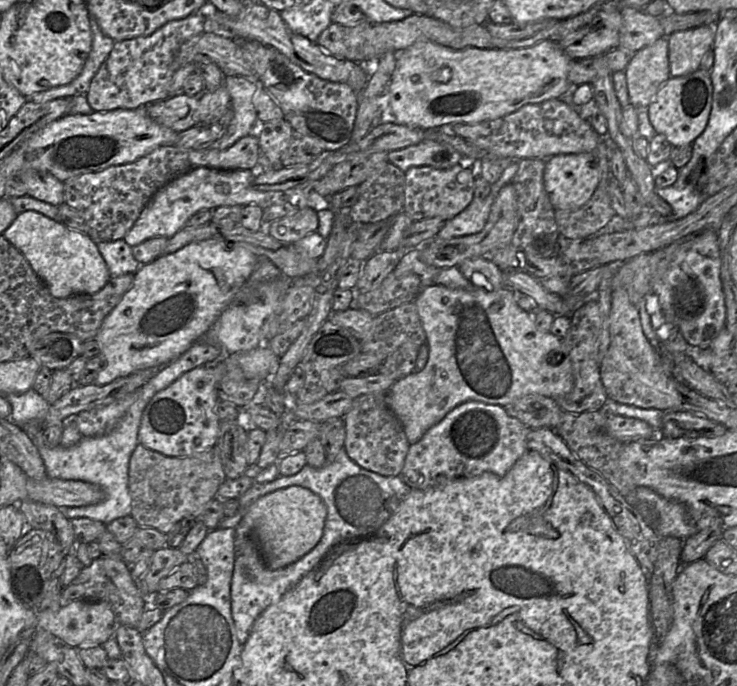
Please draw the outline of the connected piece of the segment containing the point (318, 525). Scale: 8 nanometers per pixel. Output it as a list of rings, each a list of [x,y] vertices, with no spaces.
[[[291,486],[266,494],[247,509],[237,533],[243,531],[255,540],[269,569],[284,568],[309,553],[320,541],[326,521],[326,506],[311,490]]]

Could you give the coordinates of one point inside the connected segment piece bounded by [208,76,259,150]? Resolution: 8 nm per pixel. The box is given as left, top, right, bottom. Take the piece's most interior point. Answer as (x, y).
(242, 90)

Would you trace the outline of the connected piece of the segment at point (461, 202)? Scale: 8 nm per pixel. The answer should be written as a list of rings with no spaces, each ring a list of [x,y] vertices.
[[[456,165],[449,170],[432,167],[411,168],[405,173],[405,193],[402,212],[412,223],[427,219],[448,221],[465,210],[474,199],[476,173],[471,168]]]

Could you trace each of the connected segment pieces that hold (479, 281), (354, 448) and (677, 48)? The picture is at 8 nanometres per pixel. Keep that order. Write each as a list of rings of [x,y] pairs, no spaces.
[[[484,257],[467,259],[458,265],[458,269],[474,289],[488,292],[505,289],[503,271],[489,259]]]
[[[386,392],[358,397],[343,420],[346,432],[344,448],[352,461],[382,476],[401,474],[410,444],[401,422],[387,405]]]
[[[715,25],[675,32],[668,39],[668,60],[671,77],[695,72],[706,52],[713,49]]]

